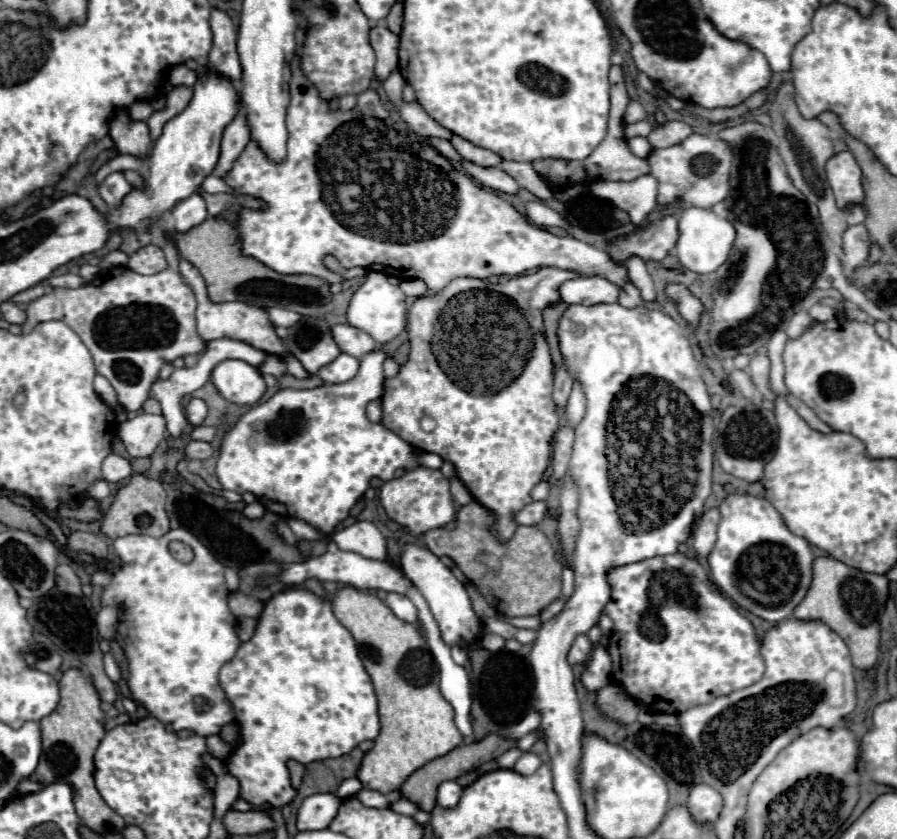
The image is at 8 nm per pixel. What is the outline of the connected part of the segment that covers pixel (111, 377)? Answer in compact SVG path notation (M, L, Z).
M116 267L110 271L102 271L94 281L78 287L78 289L62 289L56 287L48 295L26 305L28 321L22 325L22 333L30 333L34 325L42 321L64 321L72 327L84 345L90 349L94 357L96 371L104 375L118 393L118 401L126 411L140 411L142 403L150 397L150 389L158 379L158 373L164 363L172 363L178 357L200 355L206 349L206 341L196 331L196 299L192 289L184 283L182 275L164 269L156 275L140 275L126 267Z

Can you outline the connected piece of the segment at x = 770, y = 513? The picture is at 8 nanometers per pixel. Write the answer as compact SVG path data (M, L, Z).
M734 493L722 501L720 515L722 515L722 519L718 523L718 539L716 539L716 545L710 553L710 557L708 557L710 579L738 607L754 613L760 619L766 619L770 623L778 623L778 621L792 617L796 605L802 601L802 597L806 595L810 581L812 581L814 553L812 553L808 541L790 533L782 521L780 513L766 499Z

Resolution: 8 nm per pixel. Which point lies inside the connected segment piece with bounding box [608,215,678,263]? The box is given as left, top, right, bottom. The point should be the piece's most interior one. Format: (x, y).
(654, 241)

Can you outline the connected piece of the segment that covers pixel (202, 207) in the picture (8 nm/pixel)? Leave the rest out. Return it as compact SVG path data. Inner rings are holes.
M198 193L178 201L176 207L170 211L170 215L174 219L174 231L176 233L188 233L192 227L200 225L208 217L206 203Z

